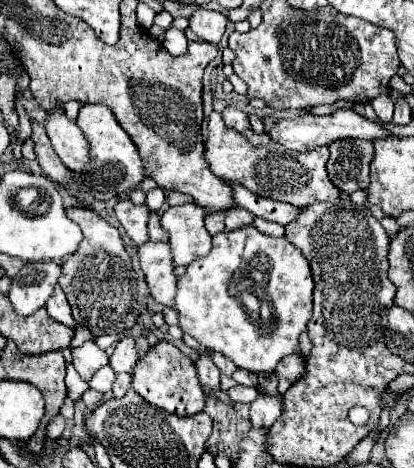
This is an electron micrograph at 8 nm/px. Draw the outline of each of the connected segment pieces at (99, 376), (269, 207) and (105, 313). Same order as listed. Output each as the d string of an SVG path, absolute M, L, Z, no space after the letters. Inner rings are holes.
M106 365L90 379L90 387L96 389L96 391L102 391L102 393L108 393L112 383L114 383L114 379L116 379L116 373Z
M228 181L228 185L232 185L232 195L234 195L234 201L236 201L238 207L244 207L252 215L262 217L266 221L274 221L274 223L280 223L280 225L288 225L300 213L300 207L258 197L258 195L250 193L246 187L242 187L238 183L230 183Z
M70 207L66 209L66 215L78 223L84 233L78 249L62 263L62 277L58 281L72 307L72 317L78 325L94 331L94 335L122 333L124 329L130 329L140 315L140 303L136 297L138 291L132 261L124 251L118 229L84 207Z

